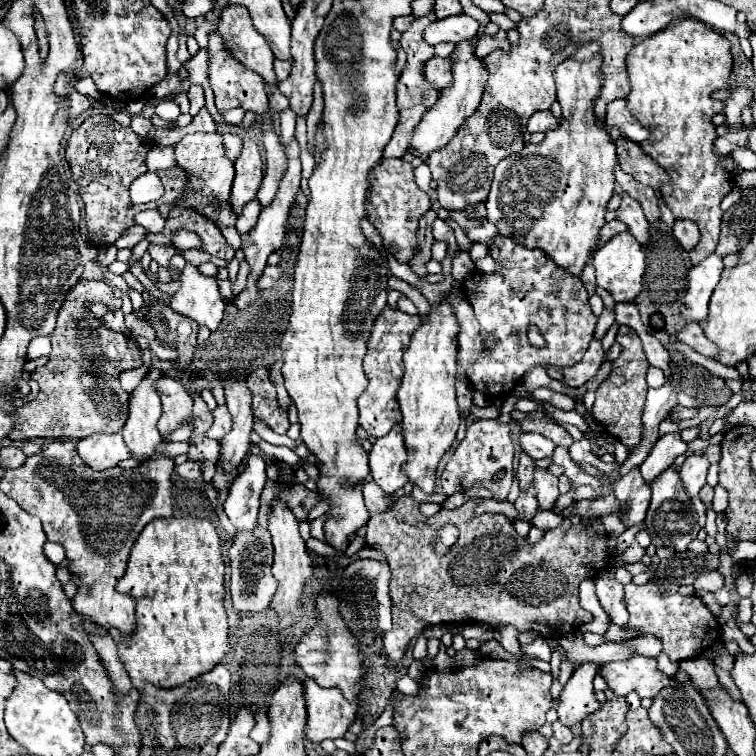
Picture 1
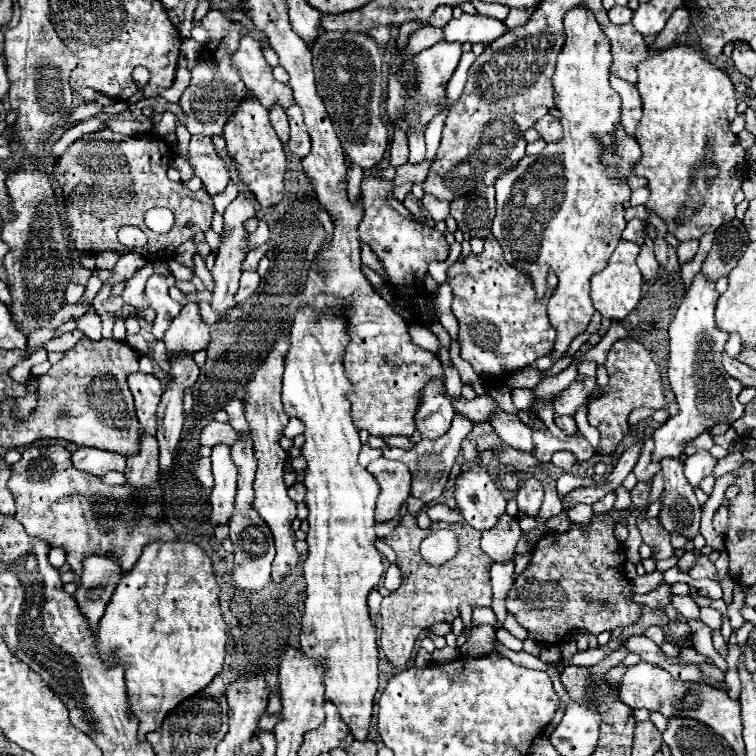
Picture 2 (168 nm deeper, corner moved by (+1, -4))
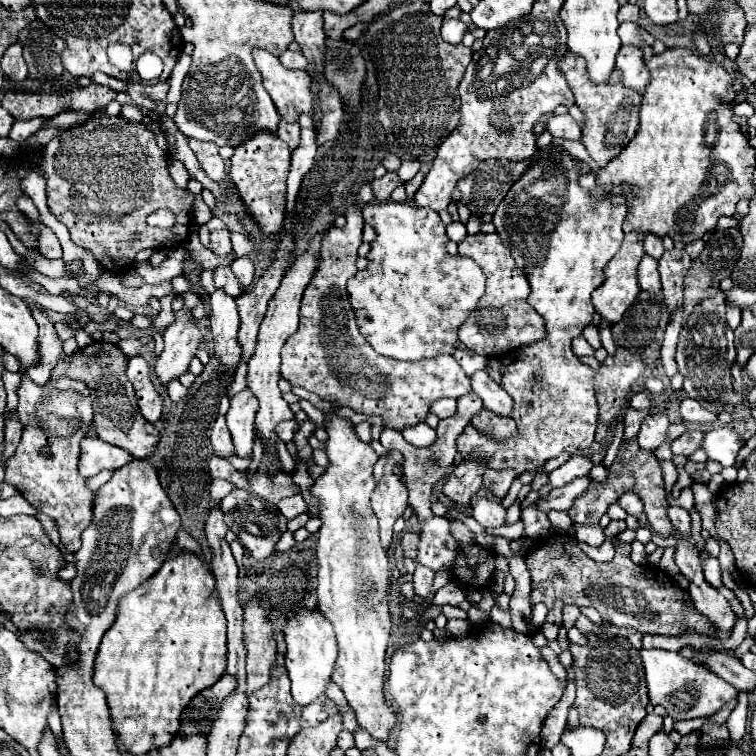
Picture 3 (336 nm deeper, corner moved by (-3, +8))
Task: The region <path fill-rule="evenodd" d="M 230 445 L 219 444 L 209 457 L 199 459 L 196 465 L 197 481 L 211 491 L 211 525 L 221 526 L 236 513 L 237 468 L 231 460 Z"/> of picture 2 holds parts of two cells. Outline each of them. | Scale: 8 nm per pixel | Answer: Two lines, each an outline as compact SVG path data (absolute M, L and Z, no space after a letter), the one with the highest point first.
M219 444L212 449L214 486L210 495L211 525L221 526L236 513L237 468L231 460L230 445Z
M209 457L199 459L196 465L196 478L203 487L212 491L214 486L214 476L212 473L212 460Z

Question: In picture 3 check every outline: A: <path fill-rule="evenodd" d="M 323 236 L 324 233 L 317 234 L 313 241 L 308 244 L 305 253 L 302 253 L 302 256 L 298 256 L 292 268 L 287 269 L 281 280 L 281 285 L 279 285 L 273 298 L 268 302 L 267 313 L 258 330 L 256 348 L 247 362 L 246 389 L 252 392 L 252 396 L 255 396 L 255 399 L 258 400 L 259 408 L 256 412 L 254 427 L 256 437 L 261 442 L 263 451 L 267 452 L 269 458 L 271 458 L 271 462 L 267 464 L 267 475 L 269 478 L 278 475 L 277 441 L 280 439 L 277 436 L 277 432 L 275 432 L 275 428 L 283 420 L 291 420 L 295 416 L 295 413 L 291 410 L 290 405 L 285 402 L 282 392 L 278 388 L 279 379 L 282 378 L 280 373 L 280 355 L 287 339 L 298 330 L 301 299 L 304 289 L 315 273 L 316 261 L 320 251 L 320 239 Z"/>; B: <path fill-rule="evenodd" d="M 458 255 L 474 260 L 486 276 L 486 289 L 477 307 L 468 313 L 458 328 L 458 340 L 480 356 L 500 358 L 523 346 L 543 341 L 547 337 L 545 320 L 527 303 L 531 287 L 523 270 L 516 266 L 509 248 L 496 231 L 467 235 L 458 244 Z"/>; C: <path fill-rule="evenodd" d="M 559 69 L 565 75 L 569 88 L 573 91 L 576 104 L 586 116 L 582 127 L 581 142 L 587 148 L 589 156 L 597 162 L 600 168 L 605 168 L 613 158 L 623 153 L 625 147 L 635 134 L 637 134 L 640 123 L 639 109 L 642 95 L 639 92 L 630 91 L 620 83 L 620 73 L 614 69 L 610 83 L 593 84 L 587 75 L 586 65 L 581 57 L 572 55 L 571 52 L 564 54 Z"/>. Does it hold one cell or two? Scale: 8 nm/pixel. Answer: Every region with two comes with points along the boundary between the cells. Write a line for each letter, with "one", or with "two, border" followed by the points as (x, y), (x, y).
A: one
B: one
C: one

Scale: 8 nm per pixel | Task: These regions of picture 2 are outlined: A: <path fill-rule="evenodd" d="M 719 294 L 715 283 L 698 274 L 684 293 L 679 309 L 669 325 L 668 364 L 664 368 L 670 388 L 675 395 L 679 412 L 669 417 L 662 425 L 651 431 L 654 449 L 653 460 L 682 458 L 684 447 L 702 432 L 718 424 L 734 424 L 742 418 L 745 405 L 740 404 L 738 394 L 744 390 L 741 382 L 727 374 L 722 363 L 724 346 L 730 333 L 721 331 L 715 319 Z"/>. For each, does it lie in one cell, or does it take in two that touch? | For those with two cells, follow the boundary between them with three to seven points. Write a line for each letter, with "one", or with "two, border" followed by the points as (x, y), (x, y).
A: one

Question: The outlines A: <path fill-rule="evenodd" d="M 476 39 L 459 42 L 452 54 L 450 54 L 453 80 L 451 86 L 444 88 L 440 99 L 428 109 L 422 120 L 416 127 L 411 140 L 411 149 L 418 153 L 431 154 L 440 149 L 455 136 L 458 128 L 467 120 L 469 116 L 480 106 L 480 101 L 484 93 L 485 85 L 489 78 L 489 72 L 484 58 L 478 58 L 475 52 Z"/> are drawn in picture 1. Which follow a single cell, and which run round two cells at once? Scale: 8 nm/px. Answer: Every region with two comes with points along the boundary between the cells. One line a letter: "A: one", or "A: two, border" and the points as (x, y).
A: one

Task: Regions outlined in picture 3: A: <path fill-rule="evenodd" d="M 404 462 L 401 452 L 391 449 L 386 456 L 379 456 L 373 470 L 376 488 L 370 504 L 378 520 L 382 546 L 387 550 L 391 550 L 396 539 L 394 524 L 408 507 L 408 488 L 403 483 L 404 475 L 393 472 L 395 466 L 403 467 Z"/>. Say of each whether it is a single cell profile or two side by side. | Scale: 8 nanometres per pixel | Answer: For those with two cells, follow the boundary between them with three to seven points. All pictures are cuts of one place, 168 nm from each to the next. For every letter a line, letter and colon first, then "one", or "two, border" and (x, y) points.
A: one

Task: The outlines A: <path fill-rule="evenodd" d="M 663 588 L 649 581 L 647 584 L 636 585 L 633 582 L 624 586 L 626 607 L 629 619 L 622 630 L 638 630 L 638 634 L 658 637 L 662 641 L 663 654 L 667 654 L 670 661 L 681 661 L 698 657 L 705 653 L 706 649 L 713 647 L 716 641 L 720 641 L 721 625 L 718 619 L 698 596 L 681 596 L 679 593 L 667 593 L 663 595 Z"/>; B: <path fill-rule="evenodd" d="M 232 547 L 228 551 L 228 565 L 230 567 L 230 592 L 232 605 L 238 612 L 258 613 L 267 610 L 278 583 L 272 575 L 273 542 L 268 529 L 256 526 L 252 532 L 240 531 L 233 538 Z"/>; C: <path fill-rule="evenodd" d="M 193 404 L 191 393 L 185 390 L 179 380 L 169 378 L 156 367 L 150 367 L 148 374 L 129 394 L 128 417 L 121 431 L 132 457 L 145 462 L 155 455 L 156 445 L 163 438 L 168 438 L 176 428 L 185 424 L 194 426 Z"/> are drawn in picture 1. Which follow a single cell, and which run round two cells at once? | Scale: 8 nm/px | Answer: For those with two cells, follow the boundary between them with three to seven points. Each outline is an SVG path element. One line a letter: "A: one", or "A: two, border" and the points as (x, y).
A: one
B: one
C: two, border (165, 375), (155, 384), (161, 404), (156, 426), (163, 437)

